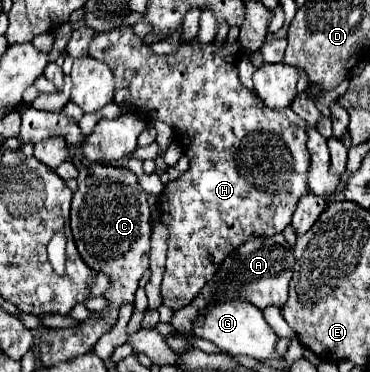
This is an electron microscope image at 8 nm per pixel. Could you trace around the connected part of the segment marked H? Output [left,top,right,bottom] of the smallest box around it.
[89,25,309,311]

